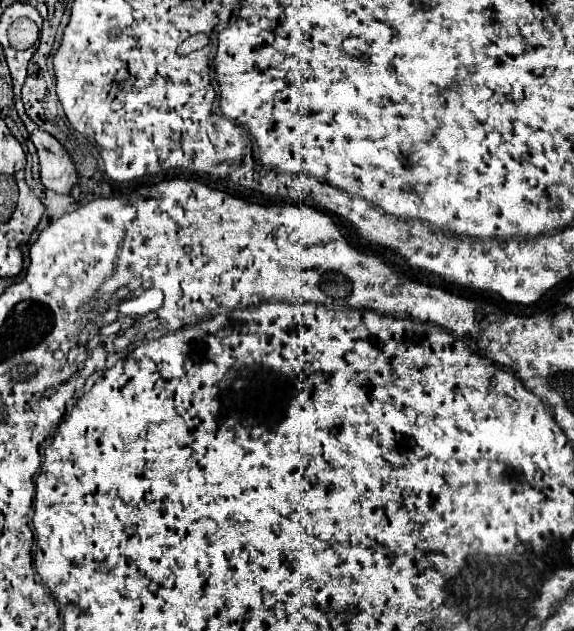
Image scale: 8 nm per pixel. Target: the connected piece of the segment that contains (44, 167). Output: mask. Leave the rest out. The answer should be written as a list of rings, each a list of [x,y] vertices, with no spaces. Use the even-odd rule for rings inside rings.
[[[37,149],[41,161],[41,181],[55,193],[69,193],[79,183],[79,173],[65,149]]]

